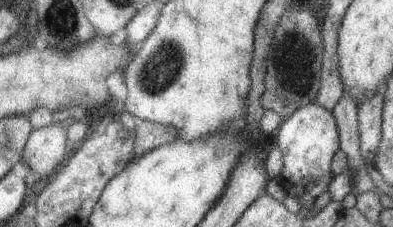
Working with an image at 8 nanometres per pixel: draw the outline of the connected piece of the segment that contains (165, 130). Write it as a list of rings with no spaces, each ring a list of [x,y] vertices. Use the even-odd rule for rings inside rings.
[[[135,119],[134,158],[140,158],[160,145],[176,140],[177,130],[170,125]]]

